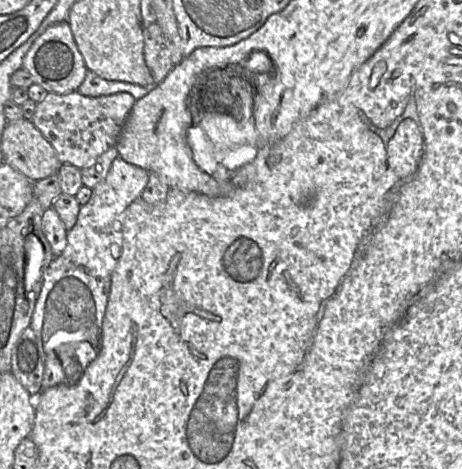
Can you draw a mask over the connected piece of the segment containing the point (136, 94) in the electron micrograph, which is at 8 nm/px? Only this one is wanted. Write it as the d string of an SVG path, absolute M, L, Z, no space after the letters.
M88 70L86 77L78 92L84 96L99 97L112 95L120 92L130 93L136 100L143 98L147 95L153 87L143 87L138 84L128 82L120 82L116 80L106 80L96 73Z

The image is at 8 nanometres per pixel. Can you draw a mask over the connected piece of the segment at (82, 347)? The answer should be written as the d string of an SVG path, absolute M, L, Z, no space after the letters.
M121 156L115 158L107 176L92 189L92 196L89 202L80 207L76 224L70 231L67 232L67 245L63 253L58 257L54 257L54 259L52 260L48 268L45 270L42 279L42 288L37 298L34 312L31 318L30 326L29 326L34 331L37 338L41 340L43 345L43 350L45 352L45 367L44 367L44 375L43 375L42 387L41 387L42 391L59 384L76 383L78 380L76 380L75 382L67 381L65 375L65 368L68 368L68 370L77 370L78 372L83 374L88 364L98 354L100 348L100 340L102 336L102 322L104 319L108 298L110 294L111 277L117 265L117 262L122 254L123 233L122 233L121 216L124 213L124 211L128 208L128 206L134 200L136 200L141 196L141 193L144 190L145 186L147 185L148 180L149 180L149 172L147 170L126 162Z

